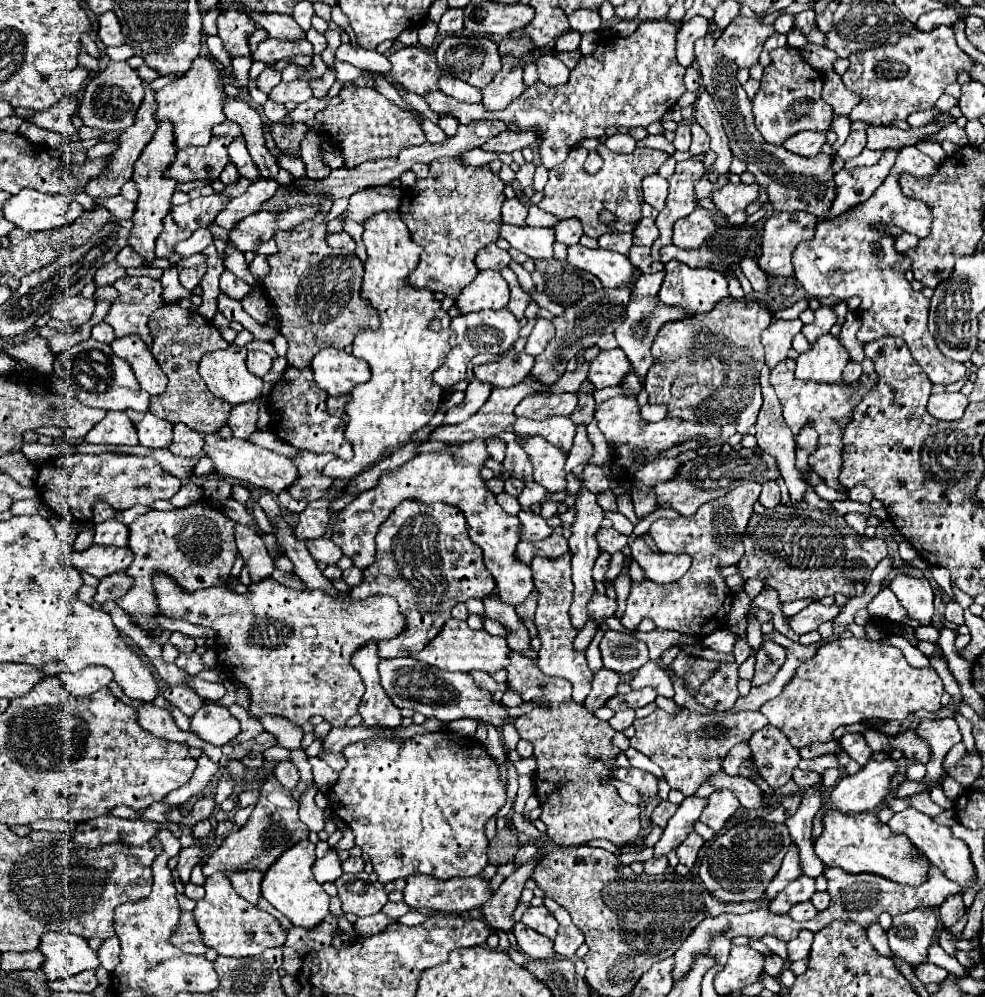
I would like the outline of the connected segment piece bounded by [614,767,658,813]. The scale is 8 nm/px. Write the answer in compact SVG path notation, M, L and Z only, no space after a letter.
M628 767L628 769L616 769L614 775L616 775L616 779L630 783L632 787L638 789L638 793L640 793L638 807L642 813L646 811L646 805L658 797L658 779L652 773Z

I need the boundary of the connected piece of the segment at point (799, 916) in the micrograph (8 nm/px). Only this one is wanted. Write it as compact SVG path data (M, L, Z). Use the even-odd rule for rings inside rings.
M810 901L800 903L800 905L794 905L794 907L788 911L788 915L790 915L794 921L808 921L808 919L812 919L816 913L818 913L818 911L816 911L816 907L814 907Z

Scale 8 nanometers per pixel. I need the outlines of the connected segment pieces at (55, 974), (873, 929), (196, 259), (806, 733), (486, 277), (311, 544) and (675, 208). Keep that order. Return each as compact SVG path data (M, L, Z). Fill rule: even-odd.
M46 933L38 951L44 955L42 971L48 981L66 979L86 969L96 969L98 955L88 947L86 939L72 933Z
M872 923L872 925L868 927L868 939L870 939L870 943L874 945L874 949L876 949L880 955L892 957L892 951L890 951L890 947L888 947L888 943L886 943L886 933L884 933L884 929L882 929L878 923Z
M194 253L190 257L184 257L176 263L176 269L180 273L180 283L186 287L186 289L194 289L196 285L200 285L208 265L206 265L208 257L204 253Z
M855 637L840 638L838 641L826 643L820 647L814 655L814 659L806 661L794 675L794 679L784 687L782 695L776 699L770 699L760 707L760 713L768 717L772 727L778 727L790 743L800 749L804 745L810 745L812 741L832 741L832 733L840 725L852 725L862 721L892 721L892 719L906 719L908 713L926 709L926 711L938 711L940 709L940 697L944 693L942 679L934 669L914 669L910 666L903 653L896 647L882 643L857 639Z
M480 271L472 283L468 283L460 297L456 299L456 307L462 313L472 313L480 309L502 309L506 307L510 297L508 283L500 275L500 271Z
M322 537L308 541L308 551L318 563L324 565L336 565L342 557L342 551L330 539L322 539Z
M692 157L676 165L674 175L668 179L670 195L666 199L666 207L656 217L656 227L660 229L660 237L652 245L652 259L660 261L660 249L672 245L672 227L678 219L690 215L696 209L694 185L704 175L704 161Z

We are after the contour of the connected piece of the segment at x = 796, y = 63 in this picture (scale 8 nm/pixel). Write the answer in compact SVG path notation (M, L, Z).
M788 45L770 51L770 59L772 63L764 69L760 89L752 101L756 129L762 133L764 141L772 145L782 145L788 137L796 135L798 131L830 129L834 111L822 99L822 87L824 87L822 73L810 67L802 59L800 49L794 49Z

